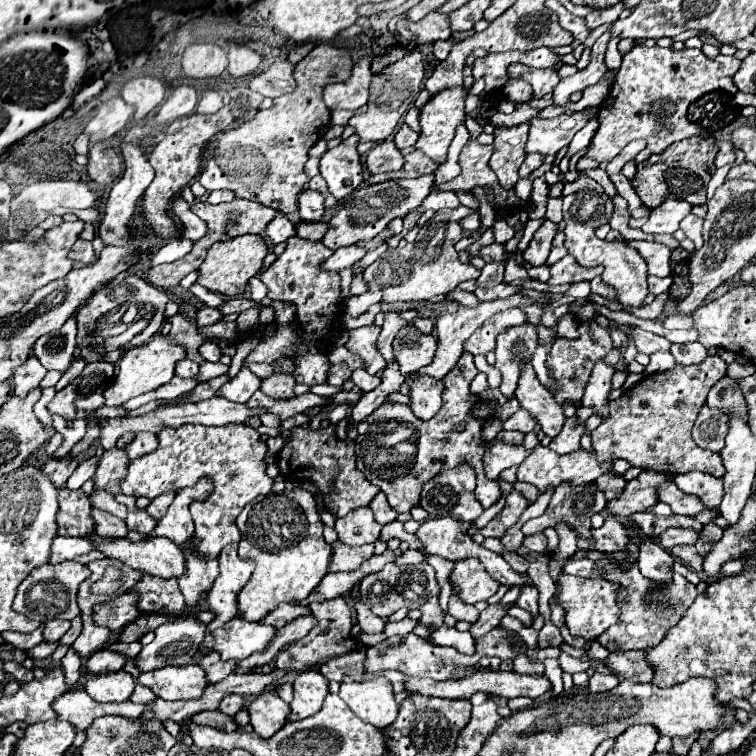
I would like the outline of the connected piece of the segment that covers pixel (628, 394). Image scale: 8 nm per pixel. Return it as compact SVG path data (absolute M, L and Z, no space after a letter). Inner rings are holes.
M707 357L699 365L675 365L669 371L653 373L627 389L619 399L611 401L611 417L603 421L593 433L593 449L601 461L625 459L633 467L653 469L661 473L703 471L713 477L723 477L725 467L721 455L699 449L691 439L691 427L701 411L709 389L725 375L727 365L721 357Z

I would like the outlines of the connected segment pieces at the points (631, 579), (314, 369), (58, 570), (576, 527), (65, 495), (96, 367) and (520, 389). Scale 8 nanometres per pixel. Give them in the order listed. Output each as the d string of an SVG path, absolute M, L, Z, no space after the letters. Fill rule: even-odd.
M633 561L627 571L619 567L613 573L603 575L607 581L613 581L621 585L621 597L617 597L617 605L621 609L617 625L613 625L607 633L603 633L597 641L607 651L627 651L627 649L647 649L657 645L663 635L677 625L677 621L685 615L685 609L695 601L697 589L693 583L689 583L683 575L675 573L673 579L667 585L653 585L647 577L641 577L641 571L637 569L637 563Z
M289 237L287 239L287 249L283 255L277 257L277 261L261 275L261 281L269 287L267 297L273 297L273 301L283 301L283 303L293 303L297 307L295 313L295 323L301 331L303 343L307 345L305 355L295 355L293 359L293 377L297 383L305 385L319 385L327 381L329 373L329 359L327 359L327 347L329 343L341 335L343 331L343 313L345 313L345 299L341 297L341 285L339 285L339 275L323 271L321 265L325 259L333 255L331 249L325 245L311 243L301 237Z
M63 561L59 565L41 565L29 573L29 577L17 587L17 597L13 601L13 609L27 617L33 617L39 623L47 623L51 619L75 619L79 615L77 607L77 589L89 577L87 565L75 561Z
M569 483L559 485L559 489L553 493L553 499L547 511L537 519L527 521L523 525L523 533L533 535L533 533L545 531L547 527L557 527L559 523L565 523L573 531L577 531L577 537L579 537L577 549L591 551L591 545L593 545L593 541L589 541L591 517L595 513L601 513L607 501L603 493L597 487L593 487L593 483L573 487L567 493L567 497L561 497L561 489L571 489L571 485Z
M59 489L59 513L57 513L57 535L67 537L83 537L95 531L95 523L91 519L91 499L81 489L71 491Z
M95 361L89 363L87 369L91 369L91 375L79 375L65 389L55 393L53 401L47 403L49 413L79 419L105 403L103 389L107 387L107 379L113 379L113 363Z
M525 363L521 367L519 385L515 389L515 399L519 401L521 409L527 409L529 415L537 421L537 425L541 425L547 437L551 439L557 437L557 433L561 431L565 423L563 407L557 405L553 395L539 383L531 363Z

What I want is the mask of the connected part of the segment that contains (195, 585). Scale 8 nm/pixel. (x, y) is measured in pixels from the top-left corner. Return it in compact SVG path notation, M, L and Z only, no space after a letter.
M191 541L183 543L181 551L187 559L187 565L185 565L185 573L177 581L179 581L181 593L185 595L185 603L189 607L195 607L195 605L199 605L201 597L209 591L209 587L217 579L219 561L217 559L195 557L193 551L191 551Z

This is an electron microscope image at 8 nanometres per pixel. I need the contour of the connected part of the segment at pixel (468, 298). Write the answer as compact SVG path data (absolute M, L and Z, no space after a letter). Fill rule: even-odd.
M461 289L449 291L441 303L447 303L447 301L455 301L455 303L459 303L459 305L463 305L463 307L479 305L479 299L477 299L473 293L467 293L467 291L461 291Z

